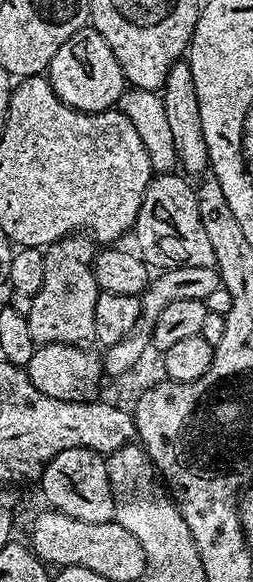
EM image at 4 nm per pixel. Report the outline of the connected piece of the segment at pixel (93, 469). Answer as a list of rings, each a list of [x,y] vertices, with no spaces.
[[[82,447],[67,449],[45,466],[39,480],[40,487],[49,502],[46,504],[52,510],[67,513],[67,517],[75,517],[75,521],[114,522],[113,490],[109,480],[109,464],[104,455],[97,455]]]

